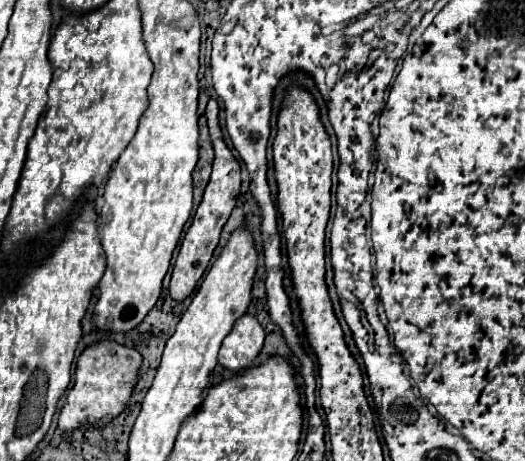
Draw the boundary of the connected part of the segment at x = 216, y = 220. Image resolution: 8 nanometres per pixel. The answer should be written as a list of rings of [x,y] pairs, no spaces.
[[[210,100],[208,106],[206,106],[206,118],[208,118],[208,130],[210,130],[210,138],[212,138],[212,144],[214,144],[216,158],[214,158],[212,176],[210,176],[210,182],[206,186],[204,198],[202,198],[202,202],[200,202],[200,206],[196,210],[192,226],[188,228],[188,232],[186,232],[186,236],[182,240],[178,258],[174,262],[174,272],[172,272],[172,282],[170,282],[170,296],[176,302],[182,302],[184,298],[188,298],[194,292],[200,278],[204,276],[204,272],[208,268],[208,262],[212,258],[212,252],[218,246],[220,232],[222,232],[226,220],[230,218],[230,212],[236,206],[236,196],[240,194],[240,164],[236,162],[236,158],[232,156],[232,152],[228,150],[228,146],[222,140],[222,132],[220,132],[220,124],[218,124],[218,112],[220,112],[218,102]]]

